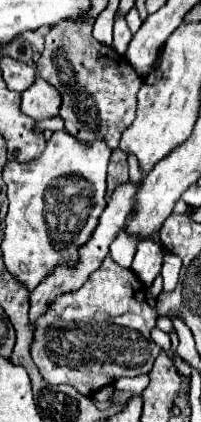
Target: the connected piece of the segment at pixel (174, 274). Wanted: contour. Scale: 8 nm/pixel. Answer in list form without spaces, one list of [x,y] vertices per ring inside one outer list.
[[[165,254],[163,258],[163,268],[161,268],[161,276],[163,276],[163,290],[173,290],[179,278],[179,270],[181,270],[181,260],[175,254]]]

